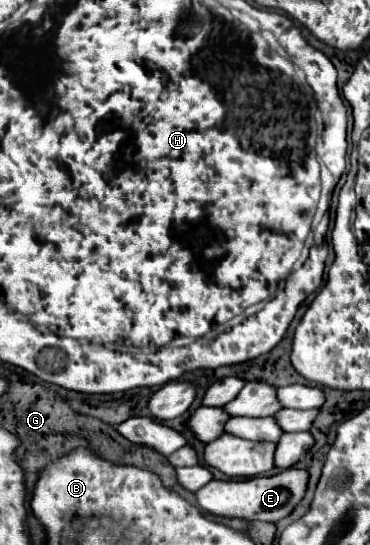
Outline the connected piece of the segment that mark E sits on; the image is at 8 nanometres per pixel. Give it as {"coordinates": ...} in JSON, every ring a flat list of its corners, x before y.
{"coordinates":[[283,470,275,476,257,476,249,480,211,480,207,486,203,486,195,498,199,506,213,514,223,518,241,518,241,520,259,520,259,522,279,522,281,518,289,516,291,510,303,500,305,488,307,488,307,470]]}

